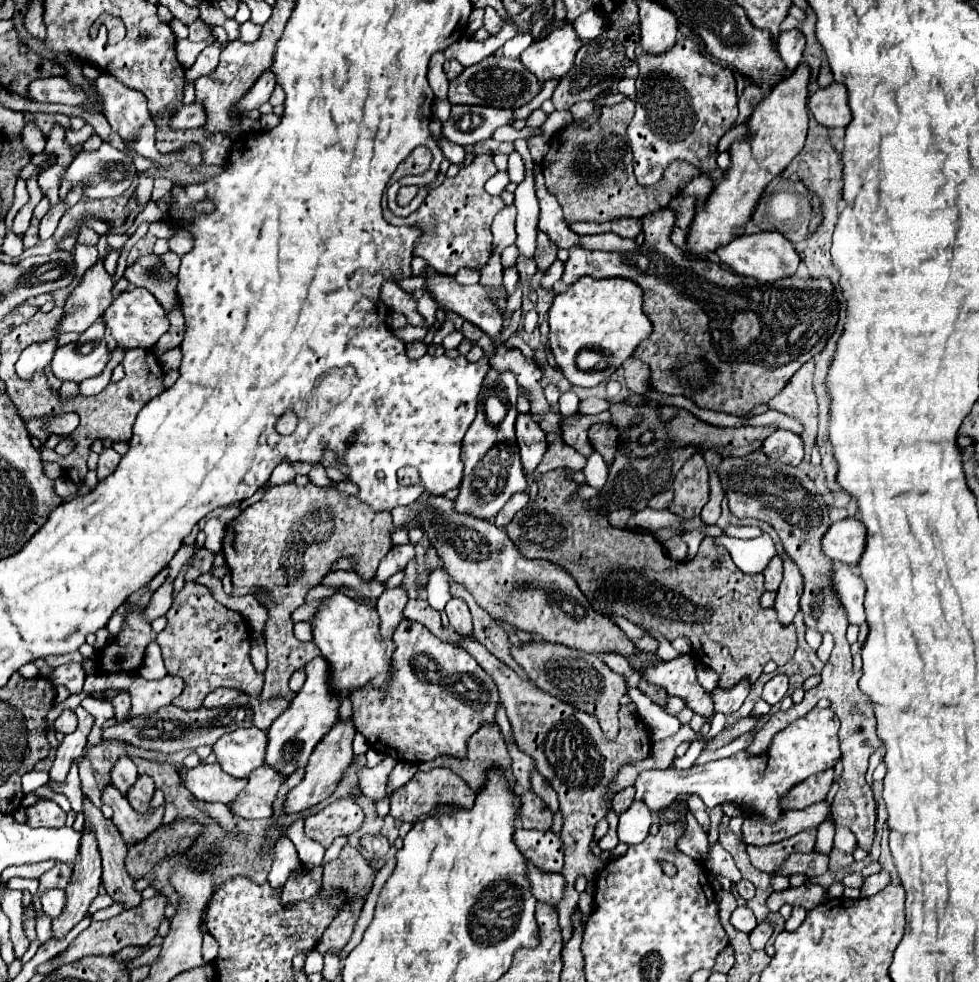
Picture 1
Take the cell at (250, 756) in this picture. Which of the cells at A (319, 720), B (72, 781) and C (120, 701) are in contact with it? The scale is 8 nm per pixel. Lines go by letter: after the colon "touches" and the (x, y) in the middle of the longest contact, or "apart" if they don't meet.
A: touches (266, 746)
B: apart
C: apart

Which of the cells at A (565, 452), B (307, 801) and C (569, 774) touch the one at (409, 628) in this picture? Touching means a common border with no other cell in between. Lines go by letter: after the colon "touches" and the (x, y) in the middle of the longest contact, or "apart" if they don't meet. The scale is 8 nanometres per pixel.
A: apart
B: touches (354, 723)
C: touches (463, 648)

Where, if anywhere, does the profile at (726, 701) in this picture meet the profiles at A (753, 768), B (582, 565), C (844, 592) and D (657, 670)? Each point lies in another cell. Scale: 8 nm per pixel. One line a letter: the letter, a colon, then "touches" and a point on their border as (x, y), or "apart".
A: apart
B: touches (737, 682)
C: apart
D: touches (712, 701)

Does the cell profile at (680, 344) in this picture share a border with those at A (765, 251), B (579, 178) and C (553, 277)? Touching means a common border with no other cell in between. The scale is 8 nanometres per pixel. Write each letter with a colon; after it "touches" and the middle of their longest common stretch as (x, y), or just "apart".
A: touches (753, 277)
B: touches (654, 212)
C: touches (562, 274)

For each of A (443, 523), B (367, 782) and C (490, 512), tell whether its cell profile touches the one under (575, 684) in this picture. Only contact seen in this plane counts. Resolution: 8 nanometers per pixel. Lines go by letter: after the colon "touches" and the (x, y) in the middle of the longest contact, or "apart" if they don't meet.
A: touches (571, 648)
B: apart
C: apart

